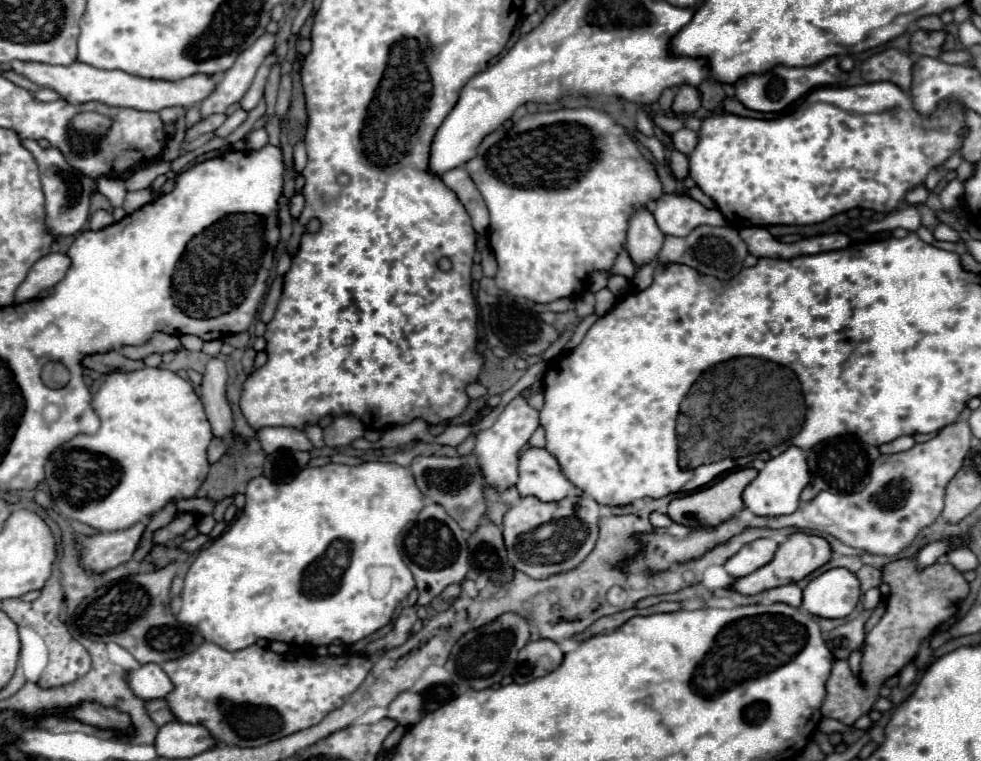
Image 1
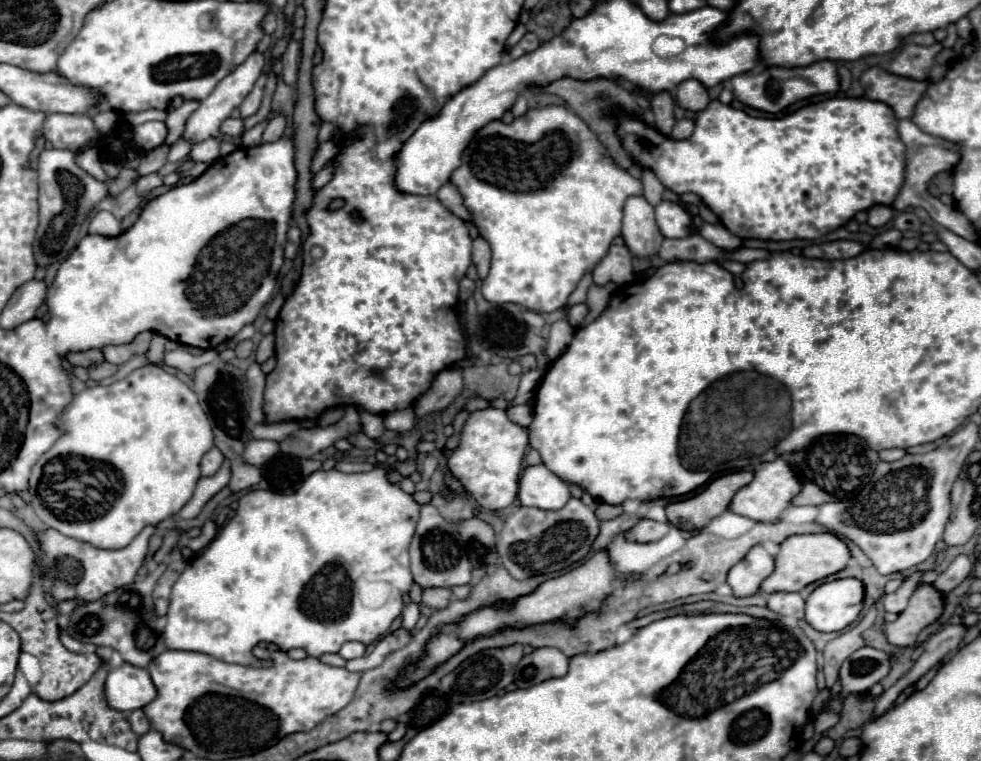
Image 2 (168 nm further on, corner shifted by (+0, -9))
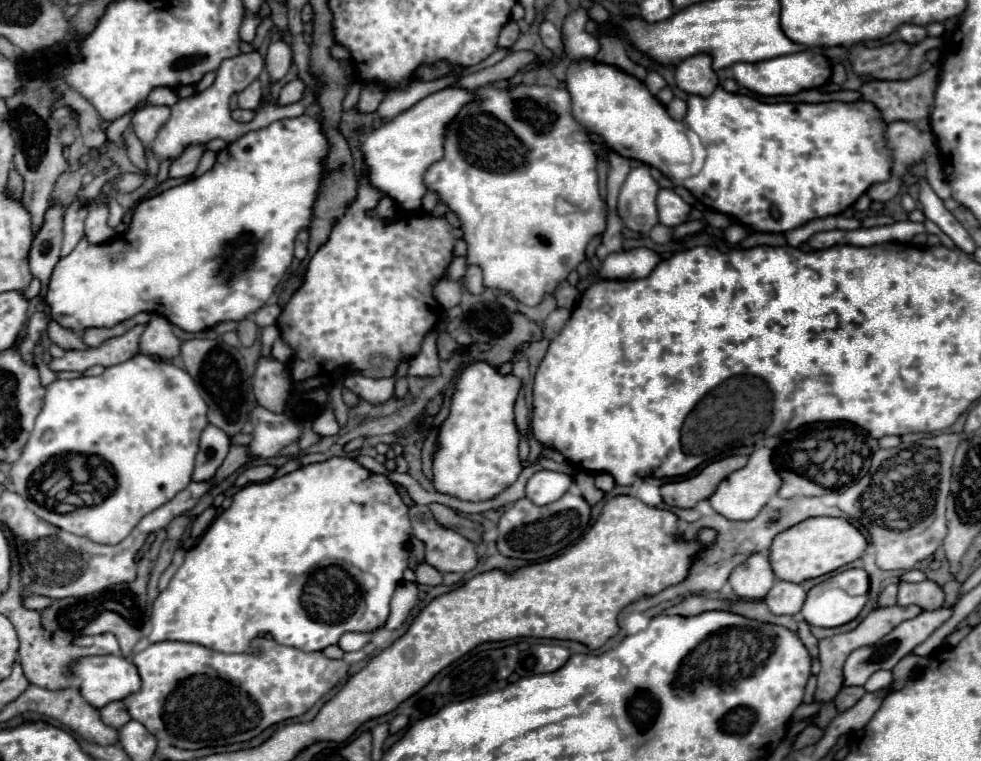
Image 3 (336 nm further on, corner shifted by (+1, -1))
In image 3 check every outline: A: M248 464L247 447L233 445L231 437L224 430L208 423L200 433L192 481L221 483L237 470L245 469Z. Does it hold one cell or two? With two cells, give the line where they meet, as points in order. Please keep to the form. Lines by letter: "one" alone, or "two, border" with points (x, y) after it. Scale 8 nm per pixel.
A: two, border (232, 444), (227, 455), (212, 476), (213, 480)

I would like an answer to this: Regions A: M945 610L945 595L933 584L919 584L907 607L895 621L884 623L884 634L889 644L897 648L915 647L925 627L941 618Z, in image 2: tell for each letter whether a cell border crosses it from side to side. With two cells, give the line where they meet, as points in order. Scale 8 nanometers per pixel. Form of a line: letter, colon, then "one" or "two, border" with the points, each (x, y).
A: one

